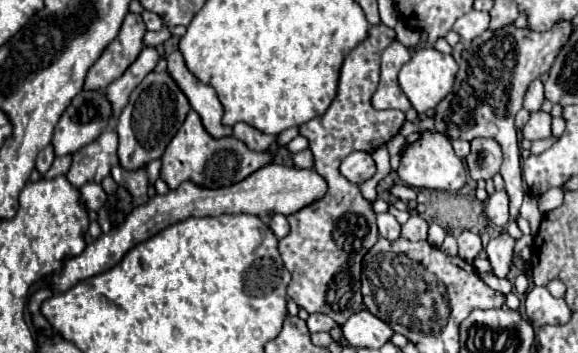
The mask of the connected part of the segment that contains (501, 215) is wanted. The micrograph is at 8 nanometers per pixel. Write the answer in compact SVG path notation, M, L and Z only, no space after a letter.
M505 189L495 191L489 201L487 201L487 209L485 209L487 217L491 223L495 223L497 227L505 227L509 223L509 195Z

